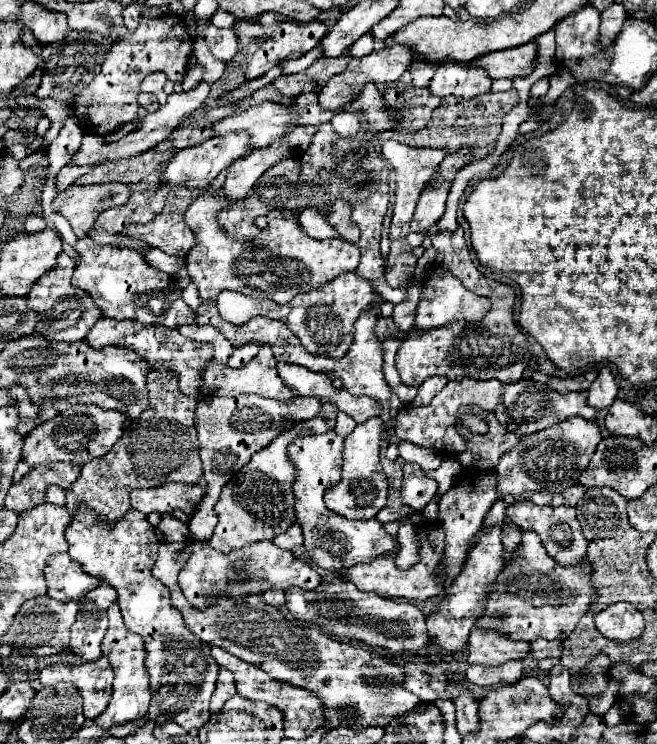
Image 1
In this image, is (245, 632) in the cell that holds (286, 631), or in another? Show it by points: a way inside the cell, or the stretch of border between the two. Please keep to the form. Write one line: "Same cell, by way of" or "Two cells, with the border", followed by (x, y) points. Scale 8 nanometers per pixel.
Same cell, by way of (263, 625)

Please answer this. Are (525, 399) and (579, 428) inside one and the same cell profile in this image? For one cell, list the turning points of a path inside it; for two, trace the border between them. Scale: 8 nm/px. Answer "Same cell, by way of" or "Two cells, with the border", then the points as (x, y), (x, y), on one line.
Two cells, with the border (519, 437), (545, 430), (574, 416), (581, 416), (586, 420), (596, 421)

